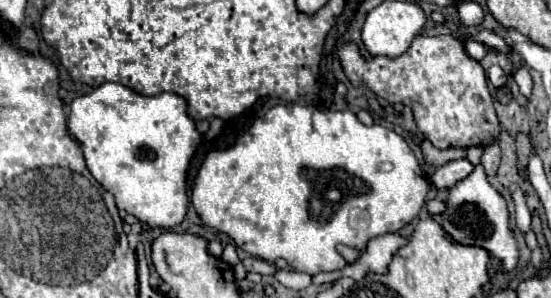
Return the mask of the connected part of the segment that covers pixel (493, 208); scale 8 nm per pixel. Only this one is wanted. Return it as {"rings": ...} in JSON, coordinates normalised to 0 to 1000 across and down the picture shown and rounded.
{"rings":[[[871,547],[860,577],[835,604],[828,624],[813,638],[813,671],[809,671],[809,705],[799,718],[799,758],[806,779],[817,792],[820,812],[842,819],[842,826],[871,826],[878,832],[893,872],[900,872],[897,906],[900,913],[929,913],[936,906],[940,886],[940,812],[933,792],[933,772],[926,765],[926,718],[915,658],[889,624],[882,604],[878,564]]]}

